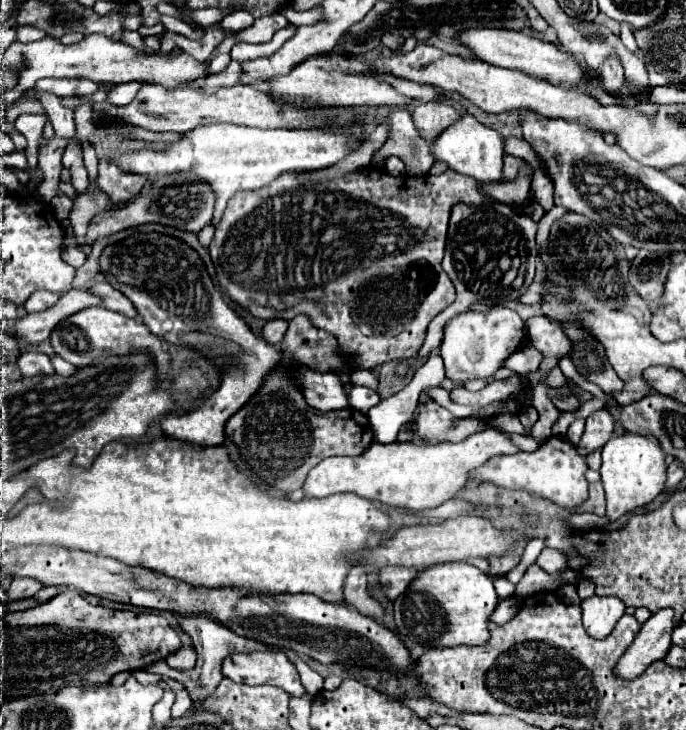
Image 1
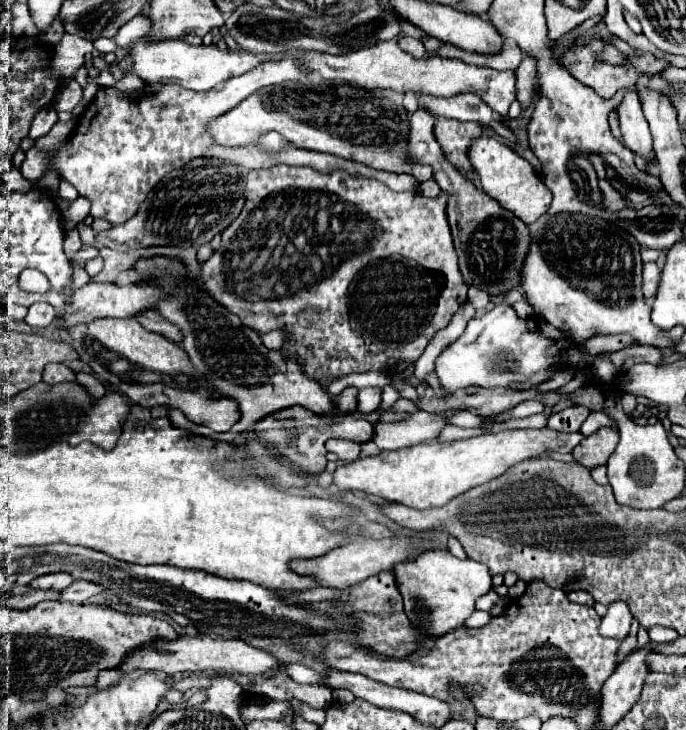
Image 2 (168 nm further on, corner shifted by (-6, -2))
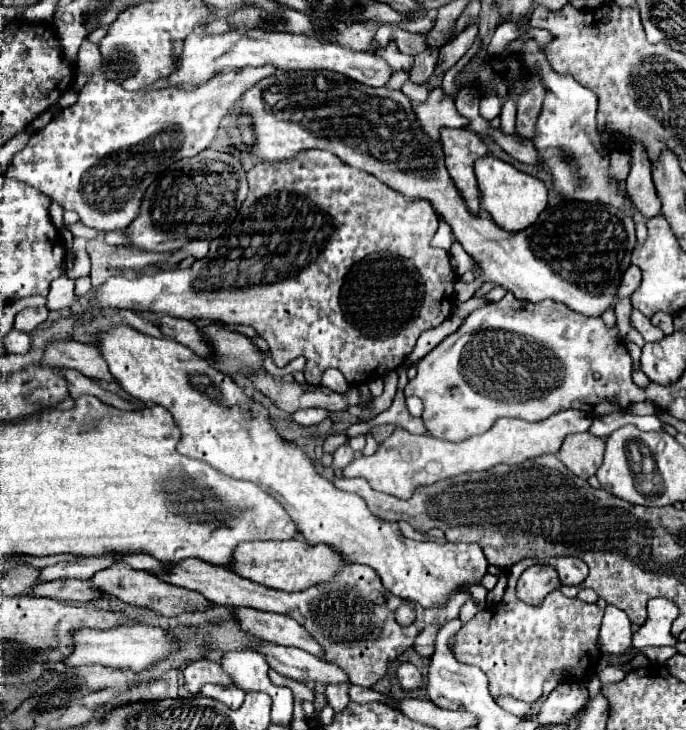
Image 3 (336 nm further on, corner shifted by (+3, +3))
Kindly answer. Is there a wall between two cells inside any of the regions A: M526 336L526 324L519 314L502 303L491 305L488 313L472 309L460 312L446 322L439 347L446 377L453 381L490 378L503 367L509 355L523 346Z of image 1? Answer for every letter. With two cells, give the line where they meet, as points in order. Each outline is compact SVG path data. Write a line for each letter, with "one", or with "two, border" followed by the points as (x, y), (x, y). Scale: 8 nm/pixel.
A: one

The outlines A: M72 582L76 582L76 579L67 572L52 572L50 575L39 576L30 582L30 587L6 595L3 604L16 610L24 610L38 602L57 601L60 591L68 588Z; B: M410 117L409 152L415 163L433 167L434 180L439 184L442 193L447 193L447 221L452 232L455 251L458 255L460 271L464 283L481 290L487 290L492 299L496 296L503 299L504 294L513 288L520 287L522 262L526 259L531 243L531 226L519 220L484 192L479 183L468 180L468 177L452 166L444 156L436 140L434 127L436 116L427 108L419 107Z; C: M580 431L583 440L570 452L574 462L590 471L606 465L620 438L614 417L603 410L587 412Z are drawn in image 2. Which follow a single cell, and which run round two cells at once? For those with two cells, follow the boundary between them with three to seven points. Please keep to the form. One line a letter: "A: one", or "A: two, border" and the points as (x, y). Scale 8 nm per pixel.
A: two, border (29, 587), (44, 589), (59, 591)
B: one
C: two, border (615, 427), (600, 427), (584, 437)

